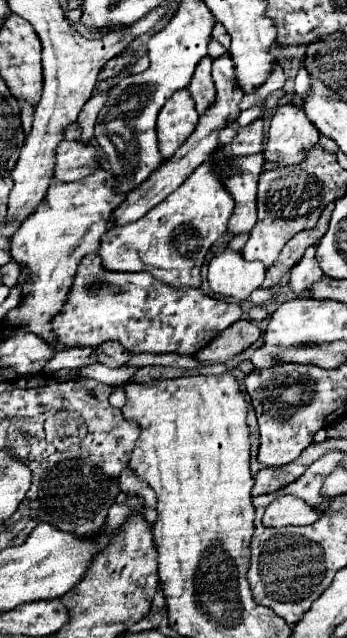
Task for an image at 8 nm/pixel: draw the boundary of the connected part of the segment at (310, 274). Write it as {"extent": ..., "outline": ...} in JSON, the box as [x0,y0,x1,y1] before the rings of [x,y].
{"extent":[288,246,324,296],"outline":[[[310,246],[306,252],[304,252],[304,256],[302,256],[302,260],[290,270],[290,282],[288,282],[288,288],[298,296],[300,292],[304,292],[304,290],[308,290],[310,286],[312,286],[312,282],[316,282],[316,280],[320,280],[324,274],[322,274],[322,270],[320,270],[320,266],[318,266],[318,262],[316,262],[316,246]]]}

